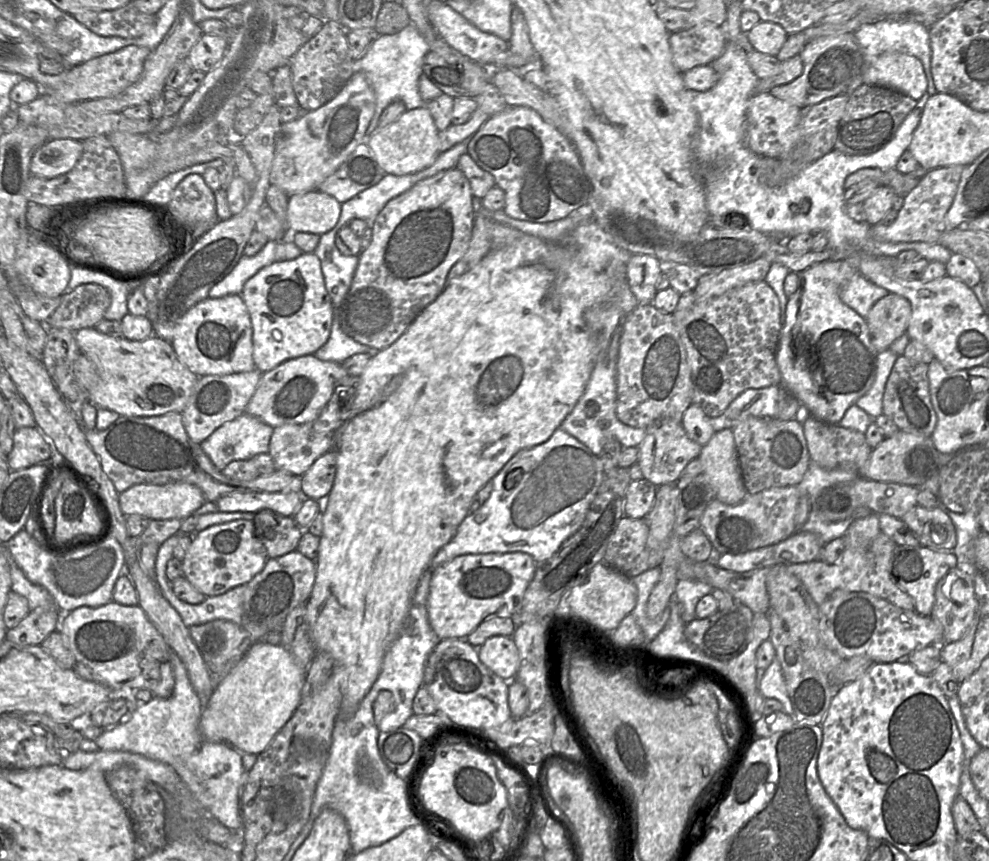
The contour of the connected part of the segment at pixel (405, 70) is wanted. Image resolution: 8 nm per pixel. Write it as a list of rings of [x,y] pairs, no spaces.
[[[410,23],[396,34],[377,35],[365,55],[355,61],[355,73],[362,72],[366,76],[376,100],[375,112],[367,128],[367,137],[378,128],[380,116],[390,103],[400,100],[405,104],[406,110],[424,106],[418,81],[423,74],[424,56],[430,51],[430,47],[423,38],[417,28]]]

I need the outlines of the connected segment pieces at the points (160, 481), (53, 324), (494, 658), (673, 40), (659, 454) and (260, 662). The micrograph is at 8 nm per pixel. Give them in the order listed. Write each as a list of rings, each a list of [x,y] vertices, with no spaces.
[[[168,412],[164,415],[158,415],[158,416],[149,416],[149,417],[138,417],[138,416],[123,416],[120,415],[119,418],[112,423],[108,428],[105,430],[99,431],[97,429],[86,429],[84,428],[84,434],[85,437],[95,452],[95,454],[98,456],[99,461],[101,463],[101,466],[104,470],[104,472],[107,474],[109,479],[112,481],[112,483],[115,486],[115,489],[117,490],[118,493],[121,493],[131,486],[135,484],[156,484],[156,485],[165,485],[169,483],[189,483],[192,485],[197,486],[203,493],[206,498],[206,501],[210,502],[216,502],[220,497],[229,494],[229,493],[238,493],[238,492],[301,492],[301,476],[295,476],[293,474],[290,474],[286,471],[278,471],[275,470],[272,474],[268,475],[260,475],[256,479],[252,481],[240,481],[240,480],[235,480],[232,478],[229,478],[225,476],[221,470],[219,470],[209,459],[209,457],[205,454],[205,452],[202,450],[201,445],[198,443],[193,442],[189,436],[186,433],[184,424],[183,424],[183,417],[182,413],[179,412]]]
[[[82,284],[61,296],[61,303],[47,319],[49,328],[76,332],[82,328],[95,328],[110,337],[122,337],[121,321],[107,320],[104,313],[111,303],[108,290],[98,284]]]
[[[492,636],[477,648],[480,661],[493,673],[512,680],[519,668],[518,649],[509,636]]]
[[[710,22],[672,32],[669,43],[673,65],[682,74],[696,66],[709,65],[722,55],[726,42],[721,26]]]
[[[664,418],[647,428],[645,438],[639,445],[638,464],[643,477],[657,487],[663,484],[675,484],[682,476],[686,465],[699,456],[701,449],[702,446],[687,435],[682,422]]]
[[[253,643],[215,688],[200,718],[201,734],[210,742],[232,746],[242,756],[262,753],[301,703],[306,673],[281,645]]]

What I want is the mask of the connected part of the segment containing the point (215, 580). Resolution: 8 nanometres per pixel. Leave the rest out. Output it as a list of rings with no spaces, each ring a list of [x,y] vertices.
[[[234,520],[210,526],[193,535],[182,561],[183,577],[206,597],[219,596],[249,583],[264,569],[268,559],[264,545],[255,536],[253,521]]]

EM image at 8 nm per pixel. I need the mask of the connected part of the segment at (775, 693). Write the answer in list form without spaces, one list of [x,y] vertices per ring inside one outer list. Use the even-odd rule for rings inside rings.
[[[775,657],[765,671],[759,671],[759,691],[767,698],[775,698],[784,706],[784,712],[794,717],[780,662]],[[762,672],[762,673],[761,673]]]

